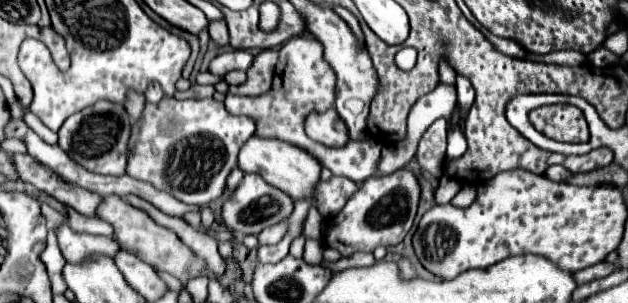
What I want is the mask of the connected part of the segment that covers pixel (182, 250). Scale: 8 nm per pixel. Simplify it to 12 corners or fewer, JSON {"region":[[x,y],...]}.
{"region":[[118,196],[98,218],[114,226],[122,250],[182,284],[204,262],[172,230]]}

